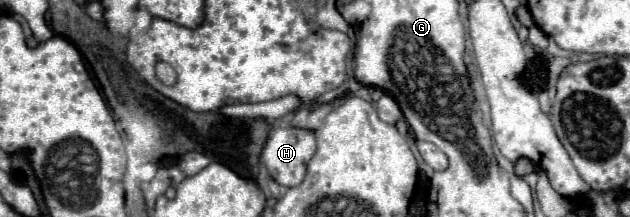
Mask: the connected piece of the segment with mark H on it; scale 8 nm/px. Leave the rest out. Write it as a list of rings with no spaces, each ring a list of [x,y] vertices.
[[[276,128],[262,150],[262,164],[282,186],[296,186],[304,180],[306,164],[316,150],[316,138],[302,128]]]

